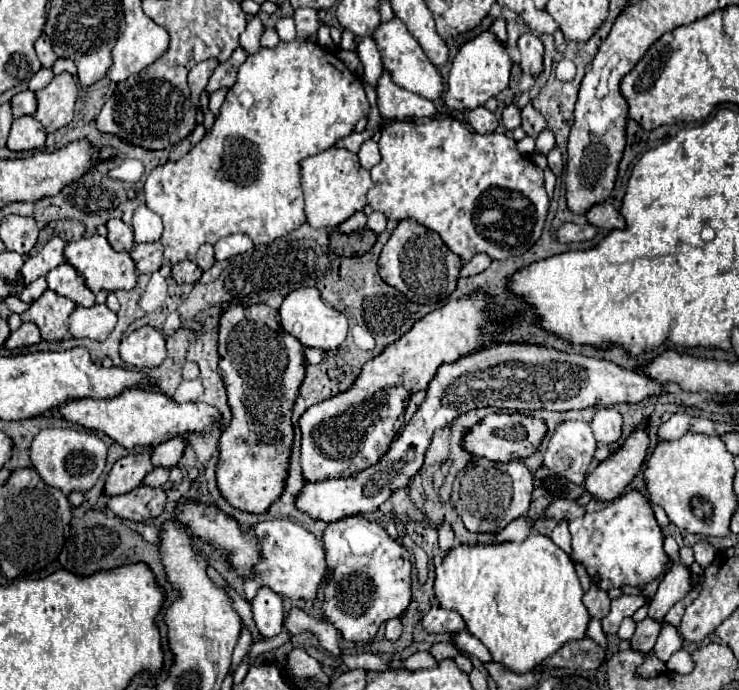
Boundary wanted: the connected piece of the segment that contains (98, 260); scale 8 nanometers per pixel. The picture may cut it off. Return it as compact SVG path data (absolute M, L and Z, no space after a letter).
M93 234L93 236L83 236L81 240L69 242L65 246L65 260L83 276L85 286L91 292L99 292L99 290L107 290L107 292L115 292L115 290L131 290L137 282L137 270L133 260L129 258L129 252L115 252L111 248L111 244L107 242L105 236Z

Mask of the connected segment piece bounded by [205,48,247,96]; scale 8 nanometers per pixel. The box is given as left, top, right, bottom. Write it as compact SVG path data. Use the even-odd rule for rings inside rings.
M237 48L227 62L221 62L221 64L215 68L215 72L211 74L211 78L209 78L209 84L207 84L207 88L205 88L207 94L211 96L213 92L217 92L217 90L221 90L221 88L233 88L237 70L239 70L239 66L243 64L245 58L247 58L245 50Z

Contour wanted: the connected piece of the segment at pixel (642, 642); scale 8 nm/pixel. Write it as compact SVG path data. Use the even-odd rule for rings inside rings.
M645 618L643 622L637 624L637 630L631 638L631 648L637 650L637 652L651 652L653 646L655 646L655 640L659 636L659 630L661 630L661 624L651 620L651 618Z

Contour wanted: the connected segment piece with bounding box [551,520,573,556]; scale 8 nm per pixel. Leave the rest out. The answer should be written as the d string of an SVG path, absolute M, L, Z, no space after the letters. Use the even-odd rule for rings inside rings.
M561 520L559 522L559 526L555 526L555 530L551 532L551 540L565 552L565 554L569 554L571 556L571 534L569 534L569 530L567 530L567 522L565 520Z

